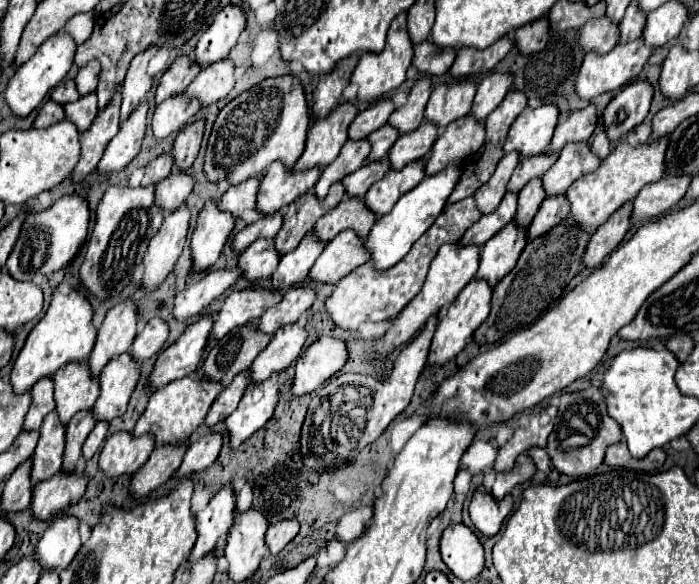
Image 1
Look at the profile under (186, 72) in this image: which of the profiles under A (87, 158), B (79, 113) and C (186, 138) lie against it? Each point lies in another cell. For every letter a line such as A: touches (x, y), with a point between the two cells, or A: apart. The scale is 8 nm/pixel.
A: apart
B: apart
C: apart

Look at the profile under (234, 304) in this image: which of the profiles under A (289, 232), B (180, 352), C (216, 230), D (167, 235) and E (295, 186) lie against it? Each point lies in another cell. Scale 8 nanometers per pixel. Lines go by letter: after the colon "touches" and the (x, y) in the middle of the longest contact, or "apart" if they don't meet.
A: apart
B: touches (211, 327)
C: apart
D: apart
E: apart

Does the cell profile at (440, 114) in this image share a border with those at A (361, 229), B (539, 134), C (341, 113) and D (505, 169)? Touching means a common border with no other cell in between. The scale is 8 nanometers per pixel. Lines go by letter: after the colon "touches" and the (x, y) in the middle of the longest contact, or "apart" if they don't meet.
A: apart
B: apart
C: apart
D: apart

